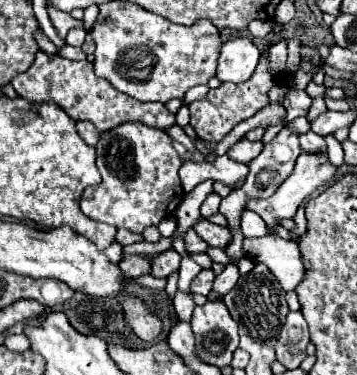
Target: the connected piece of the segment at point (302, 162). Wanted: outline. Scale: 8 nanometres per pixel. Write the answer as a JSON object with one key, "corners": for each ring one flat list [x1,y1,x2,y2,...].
{"corners":[[302,152,296,160,296,168,294,172,280,184,280,188,266,200,250,200,250,204,246,204,248,210,256,212,268,226,278,224,280,218,292,218,300,206,300,202,304,198,308,198,308,194,312,194,316,188,328,184,336,174,336,166,328,160,328,156,318,156,318,152]]}

